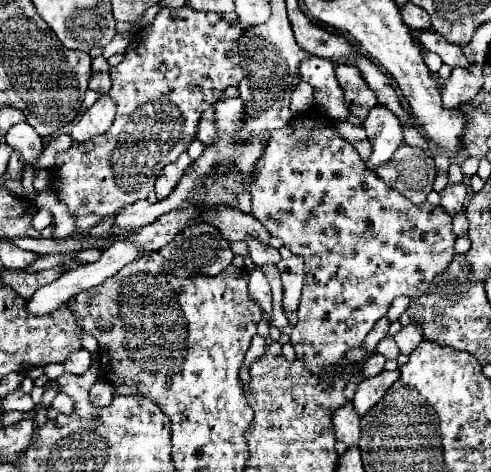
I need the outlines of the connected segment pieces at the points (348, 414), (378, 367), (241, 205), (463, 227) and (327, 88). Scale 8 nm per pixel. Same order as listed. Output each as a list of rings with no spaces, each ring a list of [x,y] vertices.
[[[350,401],[334,413],[334,433],[336,433],[336,439],[346,443],[348,447],[358,445],[362,435],[360,417],[354,411],[354,405]]]
[[[372,355],[366,363],[364,363],[364,369],[360,371],[360,377],[362,379],[368,379],[372,375],[378,375],[380,371],[384,371],[384,363],[386,363],[386,357],[384,355]]]
[[[244,181],[244,183],[242,183],[242,191],[238,193],[236,201],[238,201],[238,205],[236,205],[236,209],[238,209],[238,211],[242,211],[242,213],[250,213],[250,193],[248,193],[248,181]]]
[[[464,213],[454,215],[454,219],[452,219],[452,229],[454,229],[454,235],[456,235],[456,237],[466,235],[466,231],[468,231],[468,219],[466,219]]]
[[[310,55],[302,65],[298,65],[300,79],[308,81],[318,91],[314,99],[320,103],[320,109],[330,119],[346,119],[348,109],[342,101],[342,89],[334,77],[334,63],[324,57]]]

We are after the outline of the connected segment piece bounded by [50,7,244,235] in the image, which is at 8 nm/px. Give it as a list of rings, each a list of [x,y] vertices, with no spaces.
[[[190,7],[160,9],[152,23],[134,33],[124,53],[124,61],[110,69],[110,97],[118,105],[112,127],[108,133],[92,137],[86,143],[72,141],[70,149],[56,155],[56,163],[50,169],[52,191],[74,215],[76,235],[86,235],[94,225],[112,217],[124,205],[146,199],[164,165],[174,163],[188,149],[196,139],[202,113],[222,97],[222,91],[228,85],[238,85],[244,77],[238,49],[240,35],[242,27],[238,25],[236,13],[204,13]]]

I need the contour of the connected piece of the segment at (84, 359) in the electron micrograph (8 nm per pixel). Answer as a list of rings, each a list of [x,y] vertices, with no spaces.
[[[78,349],[64,361],[64,367],[68,373],[82,375],[90,367],[90,363],[92,363],[92,355],[86,349]]]

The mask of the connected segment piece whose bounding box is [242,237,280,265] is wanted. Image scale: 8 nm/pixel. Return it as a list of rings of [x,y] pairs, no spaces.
[[[244,237],[242,241],[248,245],[250,259],[252,259],[256,265],[278,263],[278,261],[280,261],[280,253],[278,253],[278,249],[274,249],[274,247],[268,247],[268,245],[264,245],[264,243],[256,241],[254,237]]]

